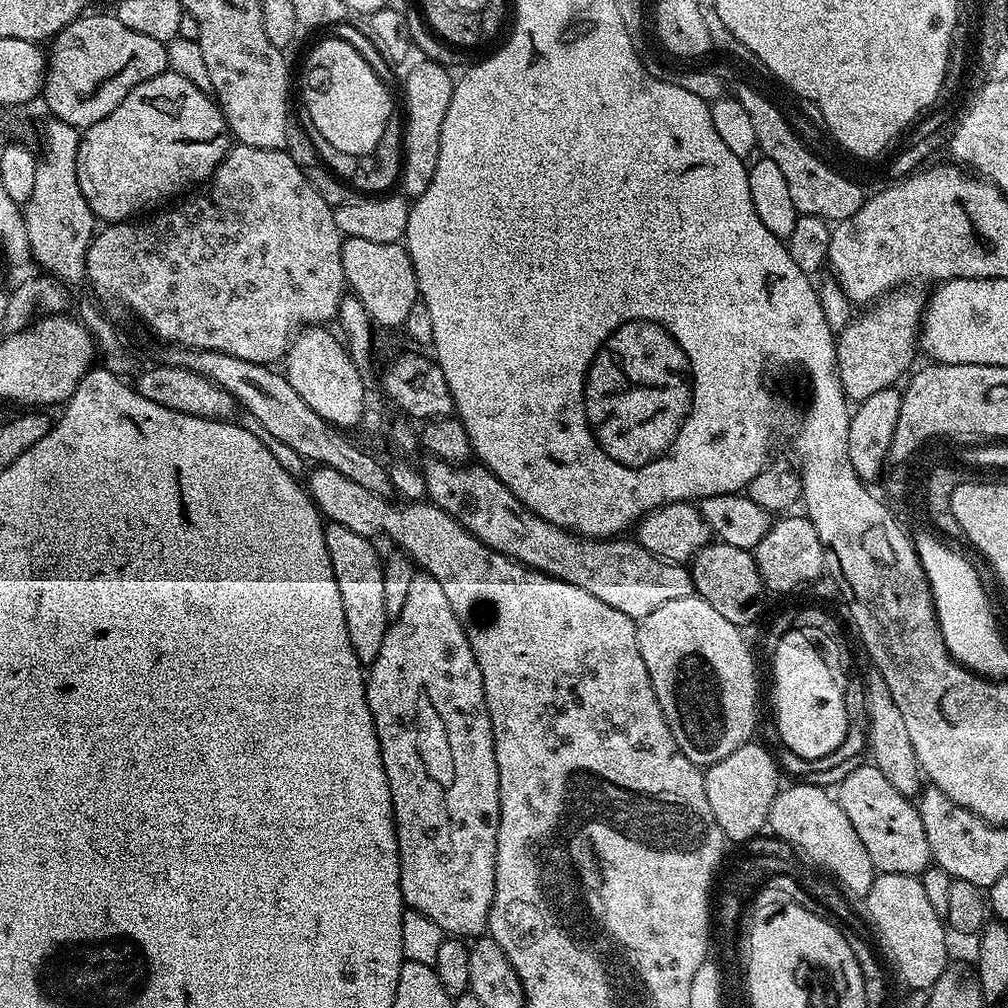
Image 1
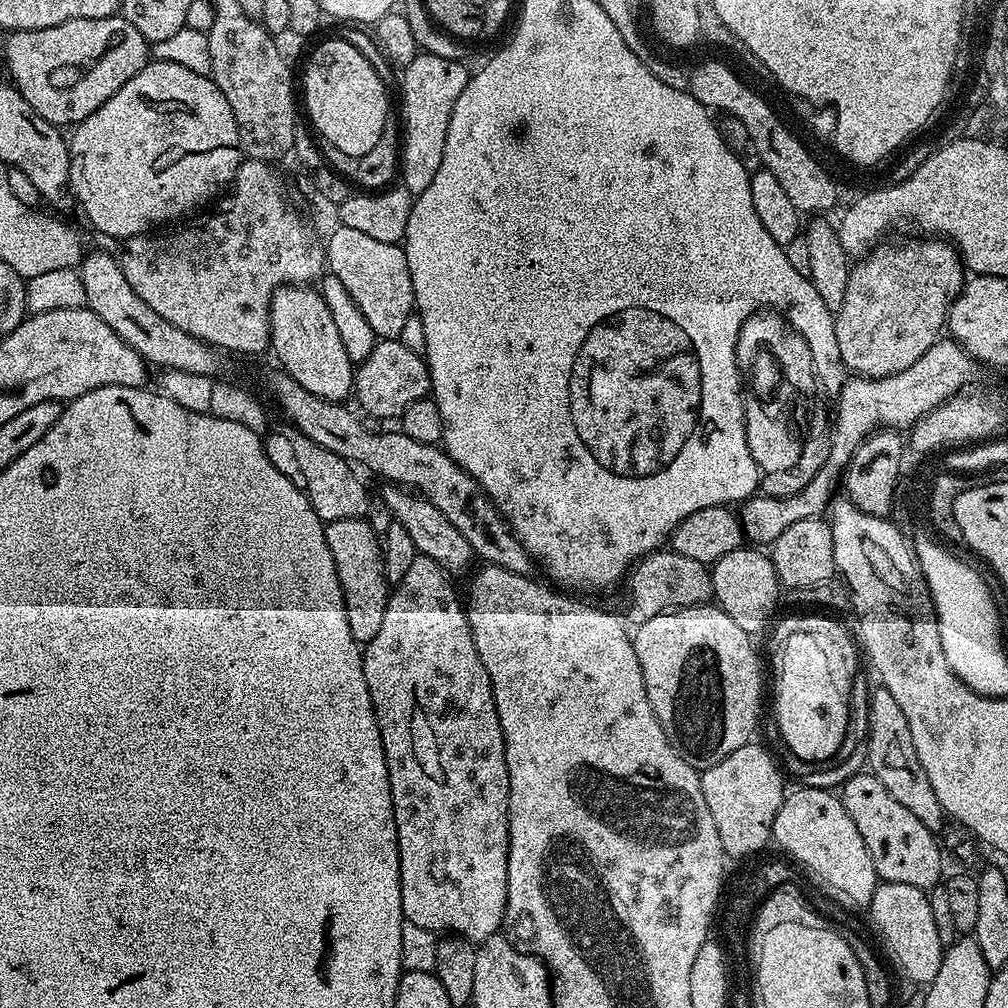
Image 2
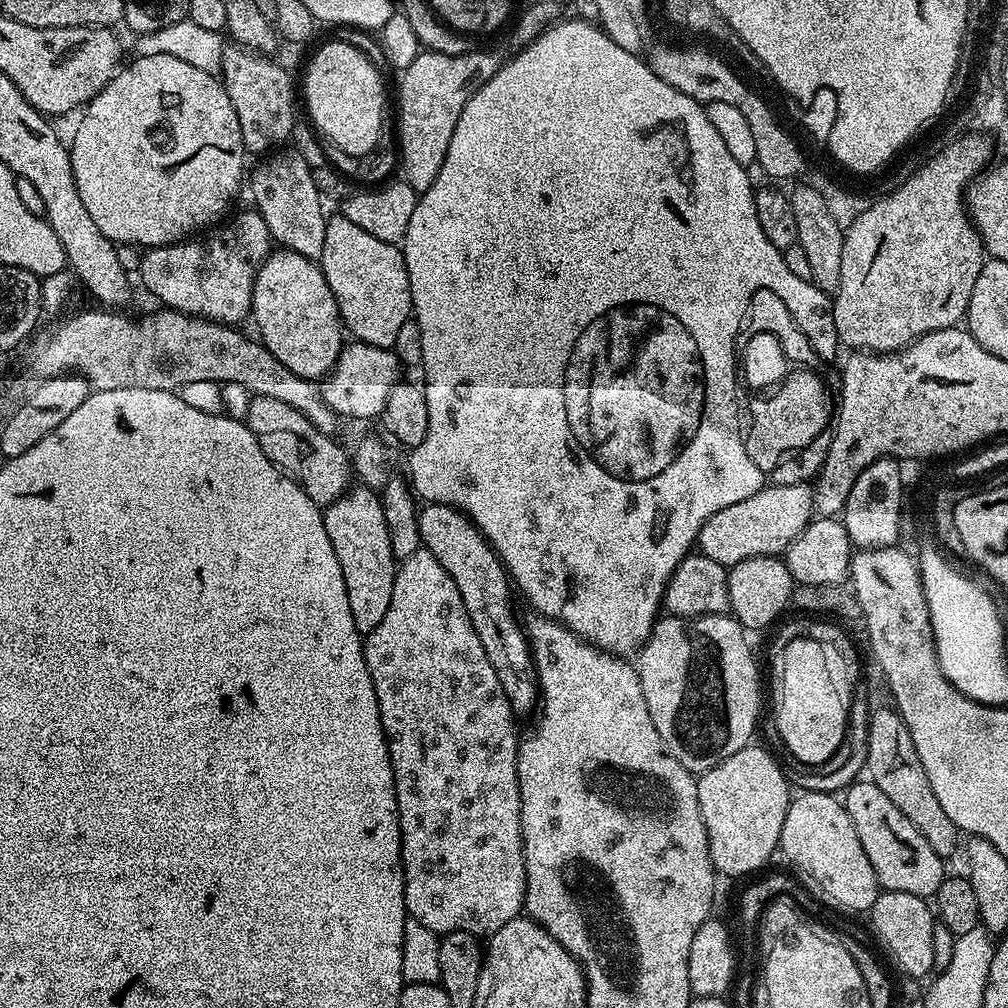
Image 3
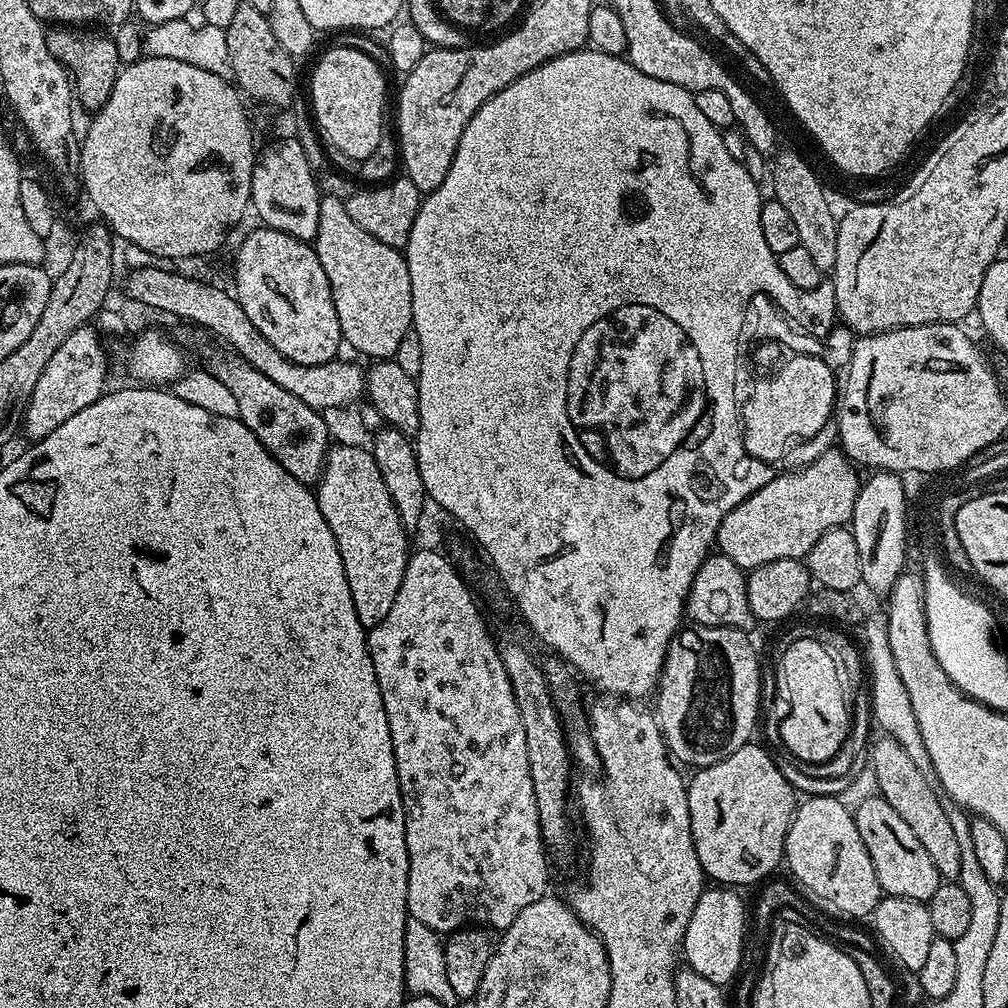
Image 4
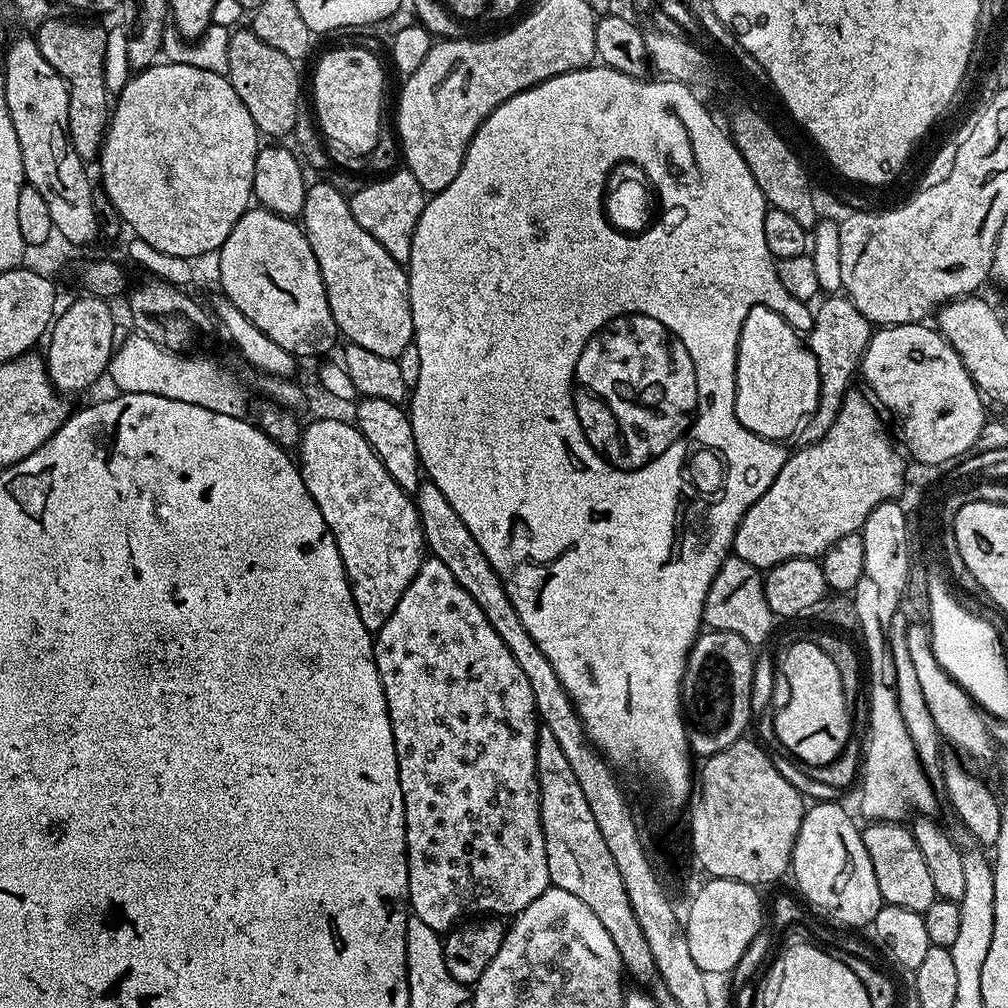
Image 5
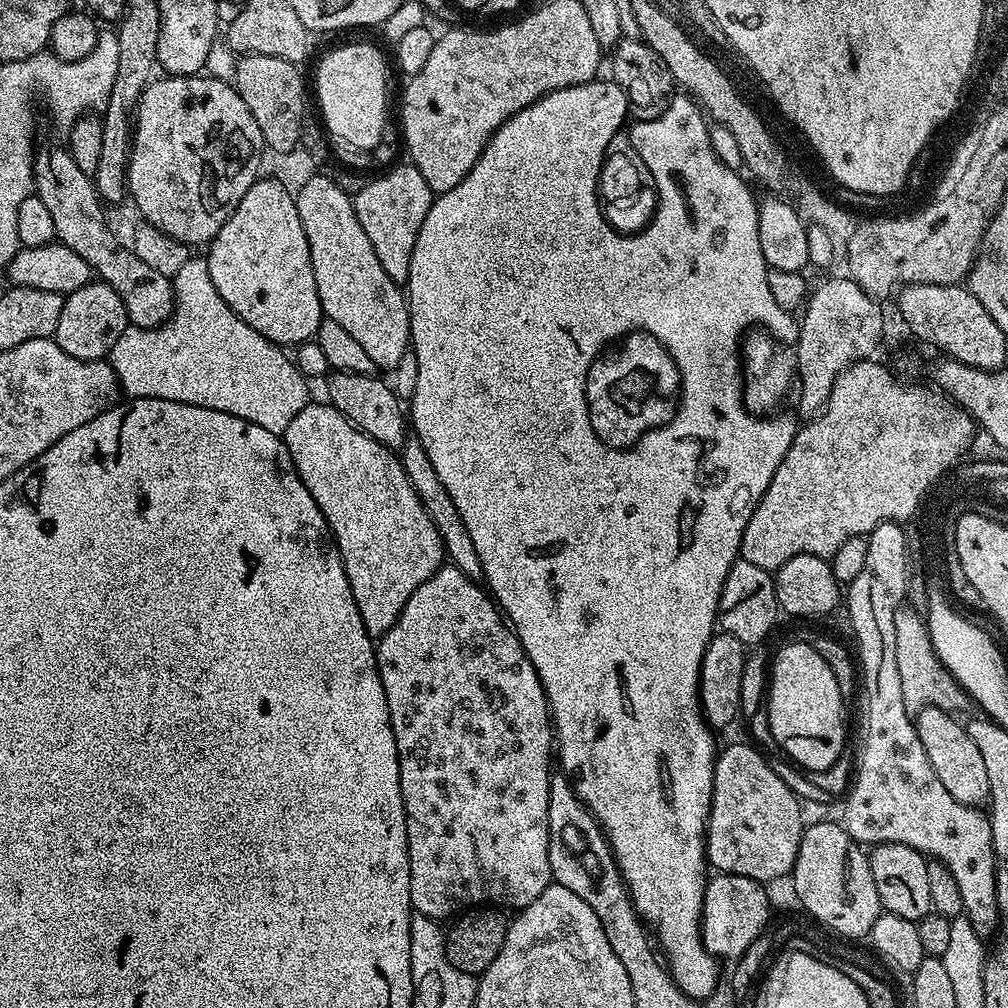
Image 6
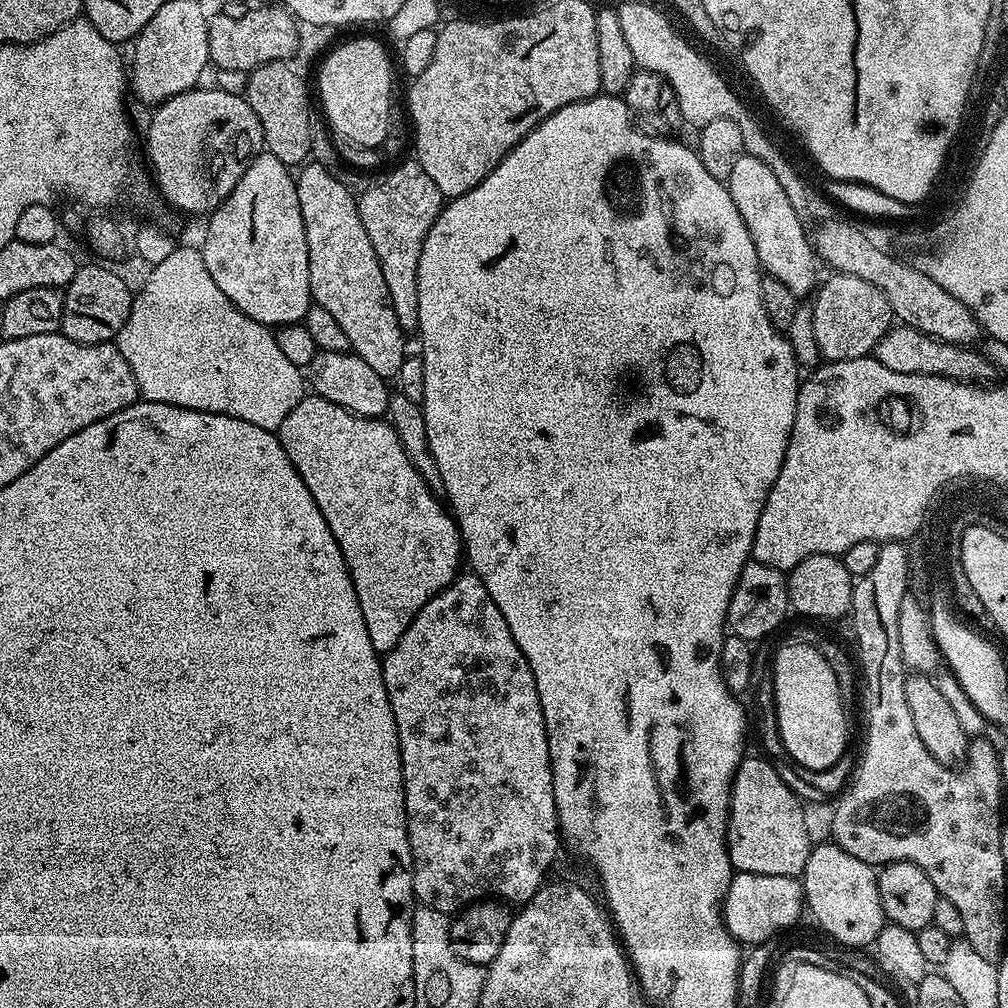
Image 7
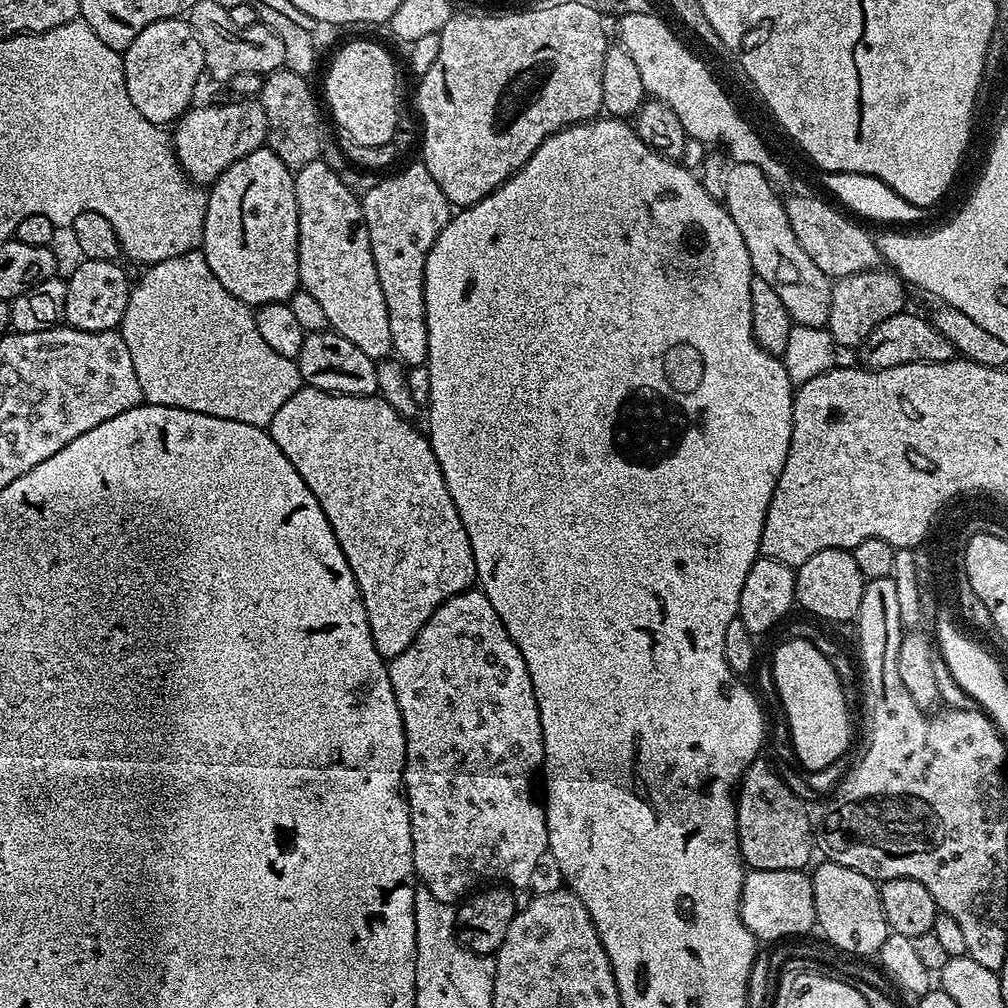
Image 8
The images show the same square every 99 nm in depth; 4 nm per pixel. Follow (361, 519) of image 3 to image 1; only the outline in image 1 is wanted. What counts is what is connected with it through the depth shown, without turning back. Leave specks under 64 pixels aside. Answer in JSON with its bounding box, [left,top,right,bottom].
[324,523,390,666]

